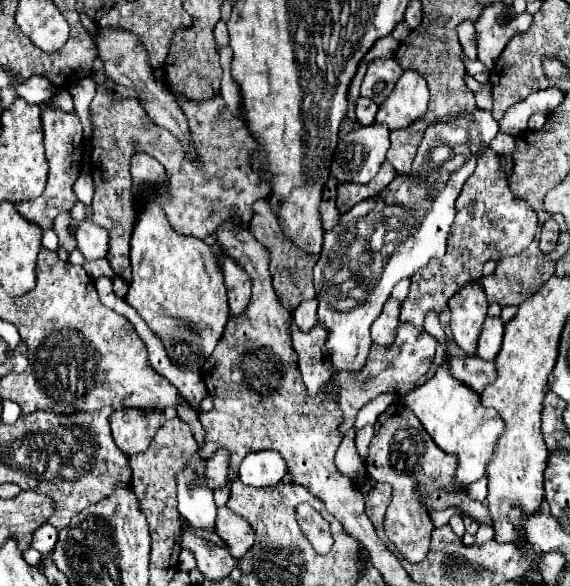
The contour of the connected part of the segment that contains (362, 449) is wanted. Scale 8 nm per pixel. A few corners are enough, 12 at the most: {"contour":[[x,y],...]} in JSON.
{"contour":[[373,425],[361,427],[355,435],[355,447],[361,461],[369,455]]}

